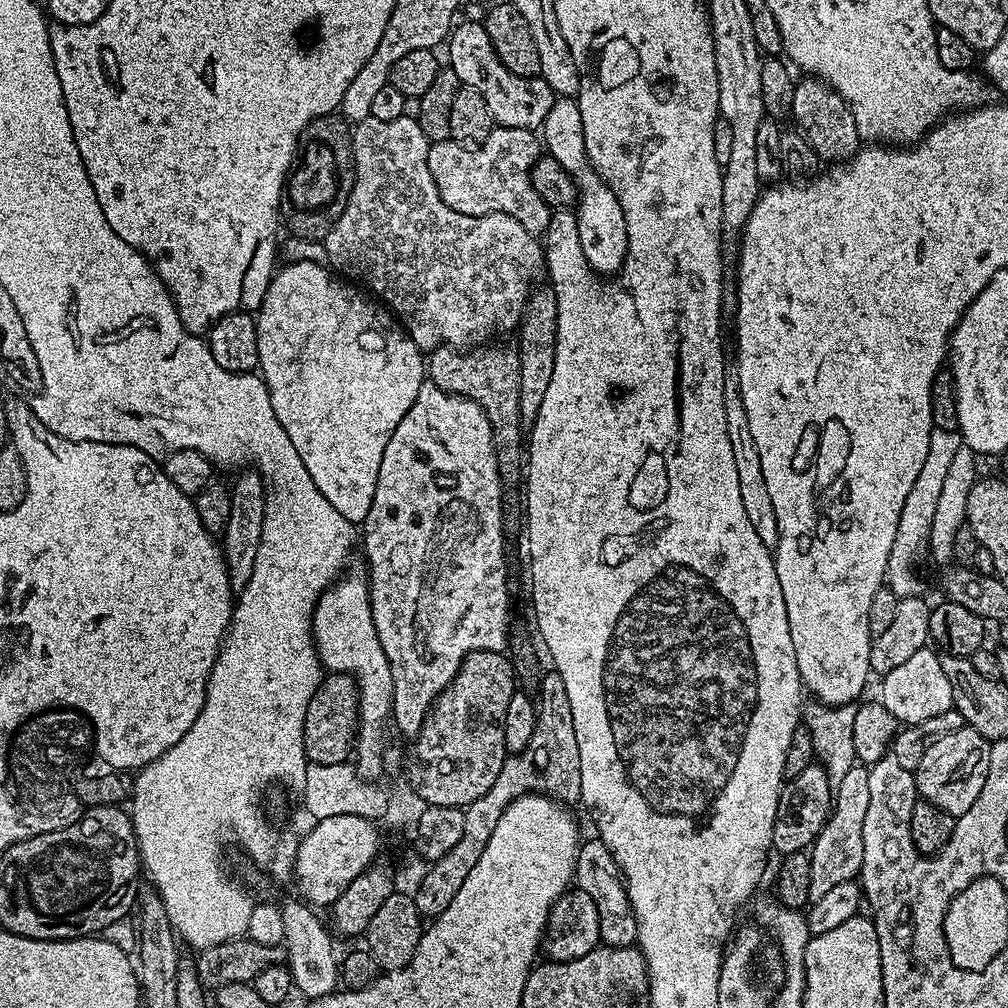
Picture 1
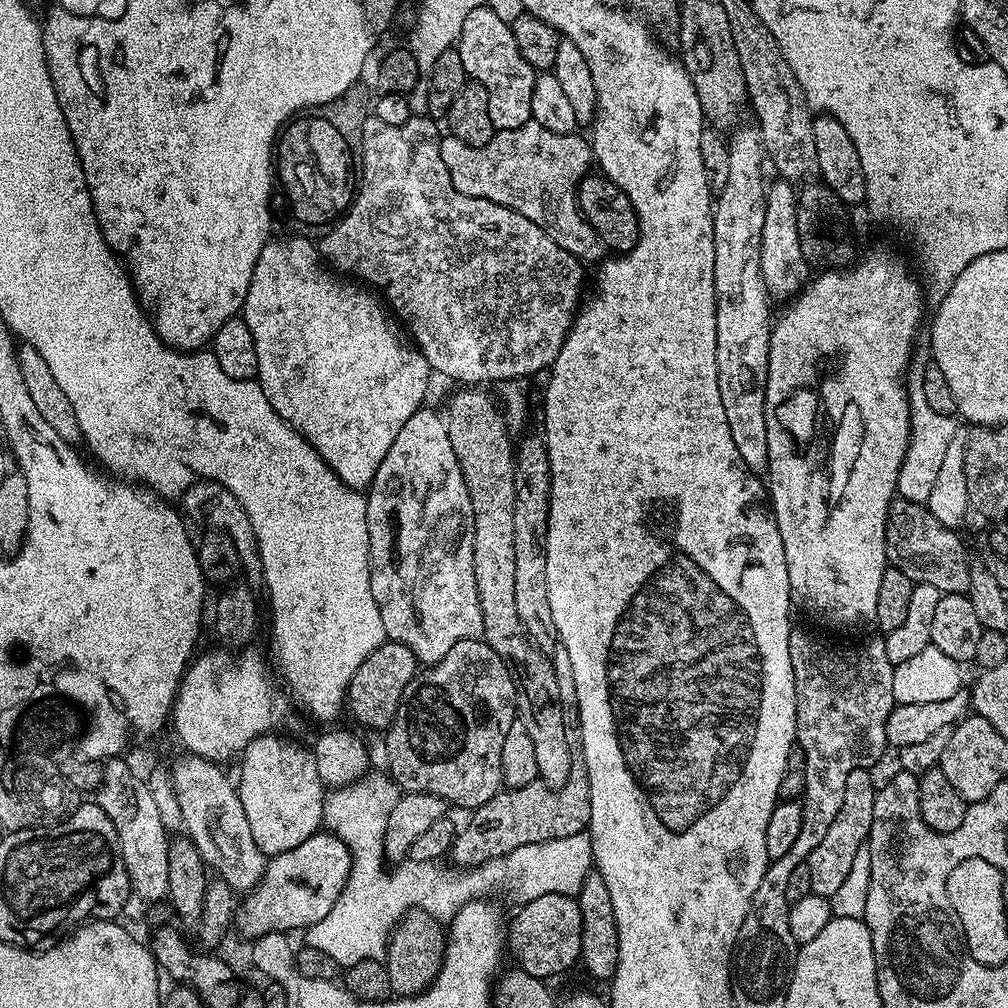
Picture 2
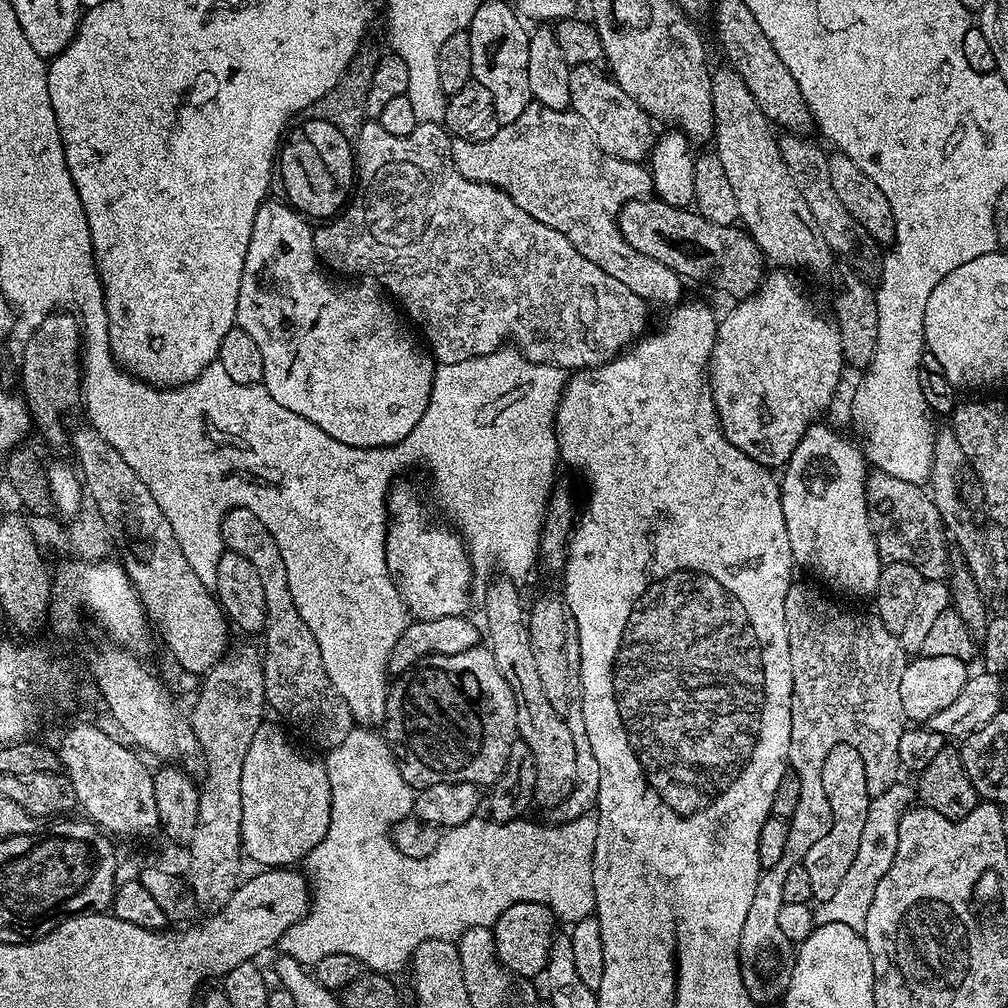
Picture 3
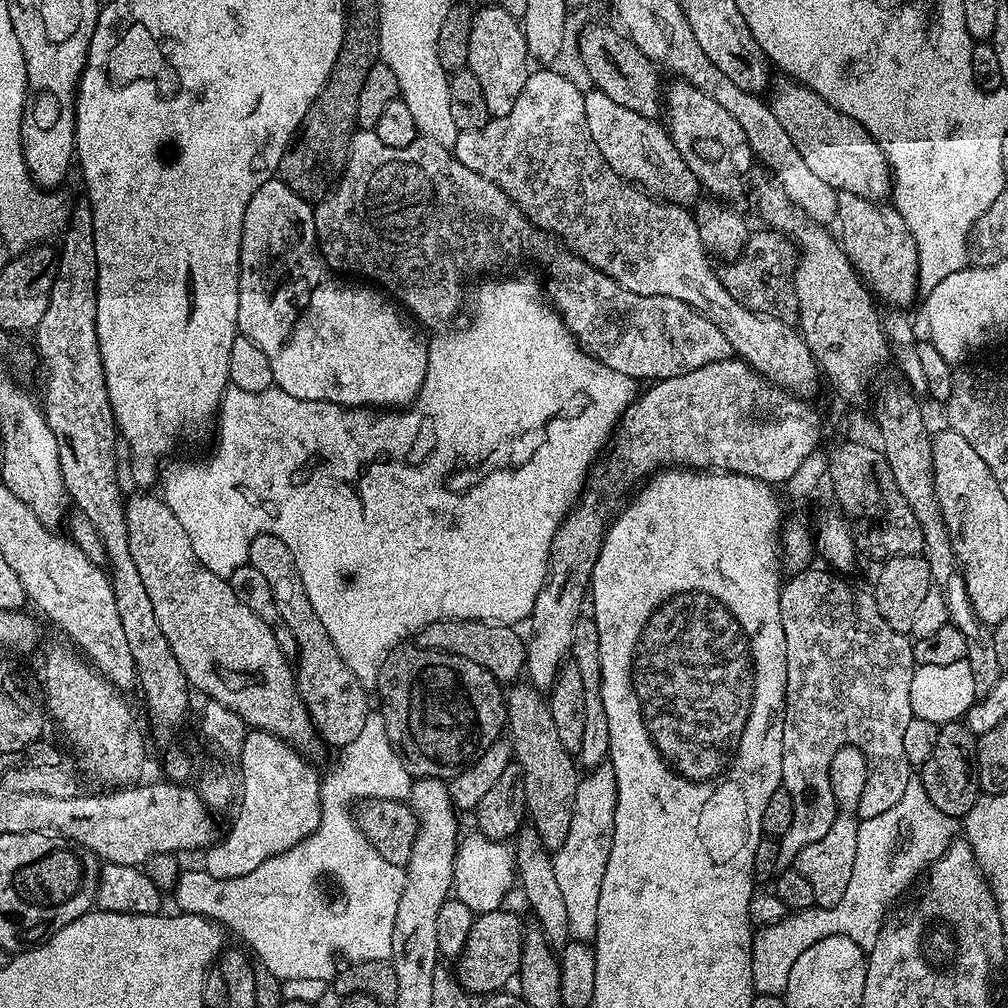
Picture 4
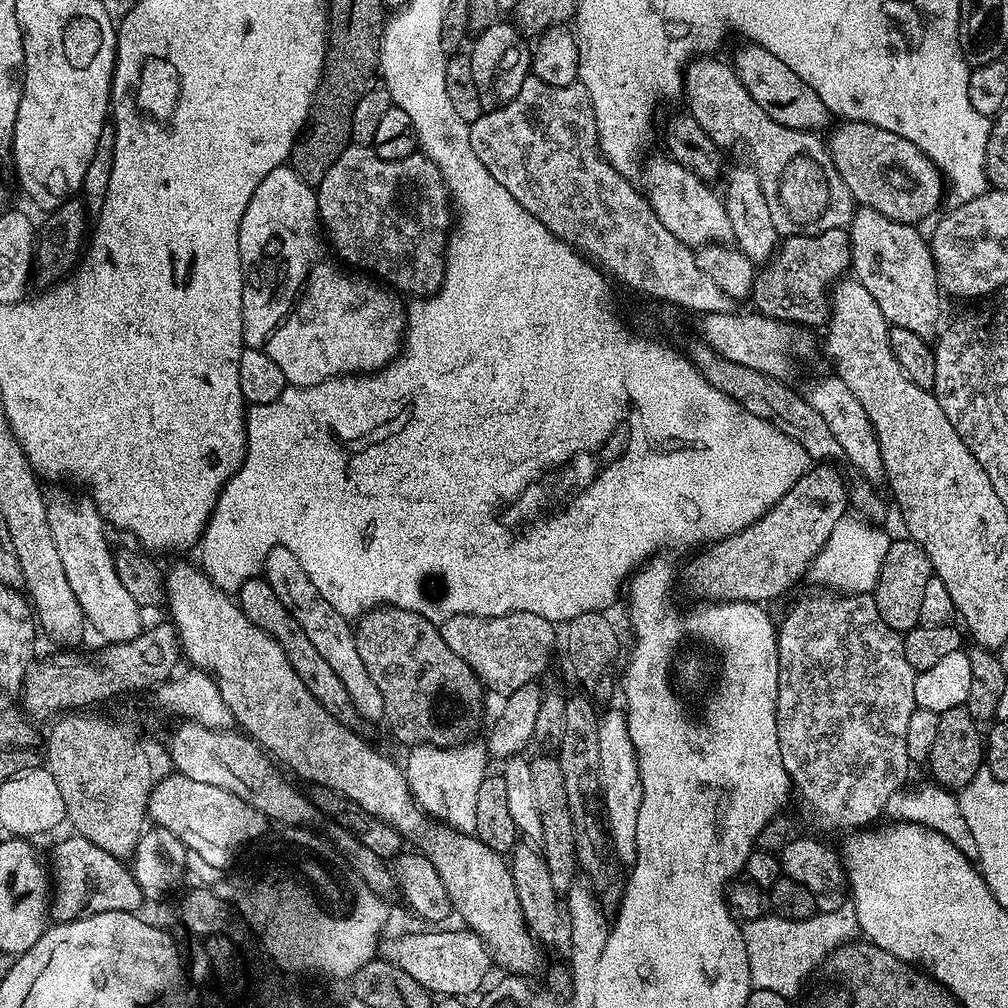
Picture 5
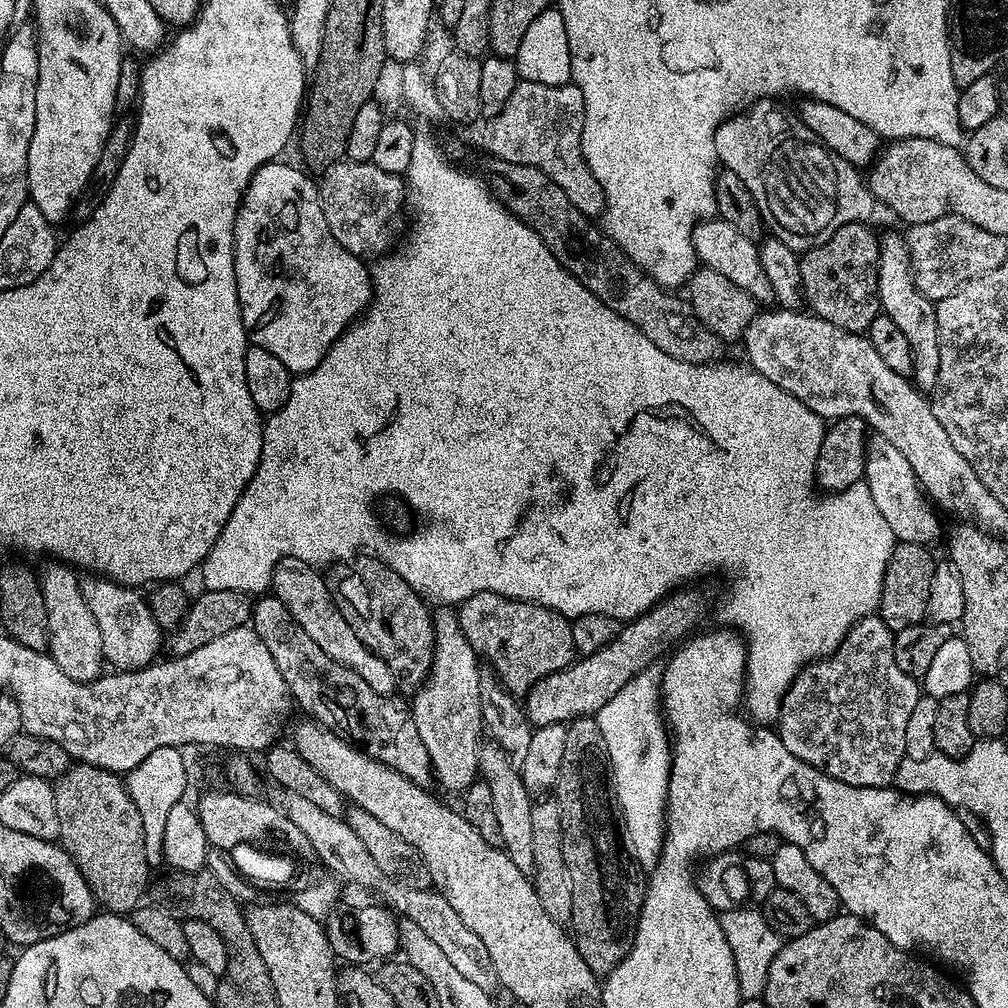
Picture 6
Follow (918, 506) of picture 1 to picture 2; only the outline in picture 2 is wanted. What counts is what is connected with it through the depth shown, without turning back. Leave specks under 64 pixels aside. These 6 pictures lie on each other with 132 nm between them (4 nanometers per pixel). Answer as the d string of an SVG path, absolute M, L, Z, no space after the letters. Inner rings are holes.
M917 351L906 373L908 405L910 406L910 438L906 458L902 462L902 470L898 474L896 483L896 494L899 499L922 505L927 505L934 482L937 481L937 473L941 470L946 450L949 448L950 441L953 440L954 430L958 425L956 416L937 414L926 402L922 391L922 374L929 362L930 356L927 351Z

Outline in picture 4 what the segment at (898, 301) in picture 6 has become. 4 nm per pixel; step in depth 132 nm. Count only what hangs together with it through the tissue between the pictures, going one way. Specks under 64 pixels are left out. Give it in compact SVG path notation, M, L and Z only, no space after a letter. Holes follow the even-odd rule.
M837 192L836 201L836 220L840 224L838 239L861 280L868 285L881 305L888 304L884 306L892 310L908 310L916 296L918 300L920 283L916 236L910 234L906 218L902 218L902 214L898 214L891 203L858 198L858 194Z

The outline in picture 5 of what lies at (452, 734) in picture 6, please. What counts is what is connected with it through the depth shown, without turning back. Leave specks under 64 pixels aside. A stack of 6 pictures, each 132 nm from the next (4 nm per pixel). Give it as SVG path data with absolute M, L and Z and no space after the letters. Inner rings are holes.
M465 742L457 744L455 748L439 748L433 744L417 744L411 749L408 761L403 761L404 777L412 791L416 805L424 812L425 816L448 825L455 832L475 833L478 822L478 790L482 786L484 777L489 775L490 757L487 743Z

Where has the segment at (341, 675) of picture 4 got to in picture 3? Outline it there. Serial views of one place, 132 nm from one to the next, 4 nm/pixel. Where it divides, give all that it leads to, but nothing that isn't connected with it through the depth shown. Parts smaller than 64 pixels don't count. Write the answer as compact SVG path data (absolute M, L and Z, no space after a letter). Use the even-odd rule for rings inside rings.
M245 508L228 511L222 518L220 529L225 549L242 554L242 558L258 570L258 578L262 578L262 591L266 594L262 659L267 707L276 711L285 725L293 724L306 739L313 740L323 750L331 750L346 742L346 734L350 734L354 727L352 711L329 684L318 642L294 606L290 581L286 578L286 562L282 562L282 550L278 550L274 534L258 514L250 514Z

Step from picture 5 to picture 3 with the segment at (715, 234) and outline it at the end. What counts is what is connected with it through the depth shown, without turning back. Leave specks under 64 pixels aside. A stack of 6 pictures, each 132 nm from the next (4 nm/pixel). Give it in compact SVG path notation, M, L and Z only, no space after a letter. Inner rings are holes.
M578 64L572 68L570 74L570 102L571 111L578 114L578 118L590 130L590 138L606 154L619 160L634 160L644 162L649 159L654 143L652 136L653 121L644 112L622 86L618 86L611 75L600 73L599 67L591 64Z

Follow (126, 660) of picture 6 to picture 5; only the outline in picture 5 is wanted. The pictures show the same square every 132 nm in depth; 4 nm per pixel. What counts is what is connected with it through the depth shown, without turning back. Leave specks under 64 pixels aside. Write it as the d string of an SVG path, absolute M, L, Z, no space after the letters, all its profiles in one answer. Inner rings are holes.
M64 496L61 500L47 501L48 525L54 538L54 547L58 550L58 559L62 561L62 570L66 570L66 582L70 582L70 590L74 590L74 598L78 598L78 606L82 606L84 619L101 636L101 641L110 644L130 642L140 635L145 627L142 609L133 596L118 582L118 572L112 562L113 551L104 537L106 521L100 515L91 499L71 500Z

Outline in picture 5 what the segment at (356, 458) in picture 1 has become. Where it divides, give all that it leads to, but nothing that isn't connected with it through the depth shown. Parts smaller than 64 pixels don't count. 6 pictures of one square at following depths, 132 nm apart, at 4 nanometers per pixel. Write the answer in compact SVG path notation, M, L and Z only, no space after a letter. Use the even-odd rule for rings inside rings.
M292 167L270 170L270 174L258 182L258 190L254 190L246 214L242 214L238 250L244 275L242 322L245 345L262 350L266 358L272 359L282 369L289 385L305 388L335 376L378 372L400 355L406 327L405 301L400 301L403 299L383 283L375 279L359 280L351 276L356 274L337 263L322 235L313 185L305 182Z

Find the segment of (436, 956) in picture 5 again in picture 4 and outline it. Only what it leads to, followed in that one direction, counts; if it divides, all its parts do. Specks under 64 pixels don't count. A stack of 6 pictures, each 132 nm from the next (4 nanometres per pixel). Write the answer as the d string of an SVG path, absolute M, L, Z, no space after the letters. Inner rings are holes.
M504 911L482 912L472 921L464 953L458 958L460 964L458 979L460 985L470 994L499 992L507 985L504 984L507 980L517 979L522 962L522 942L526 924L523 924L514 913Z

